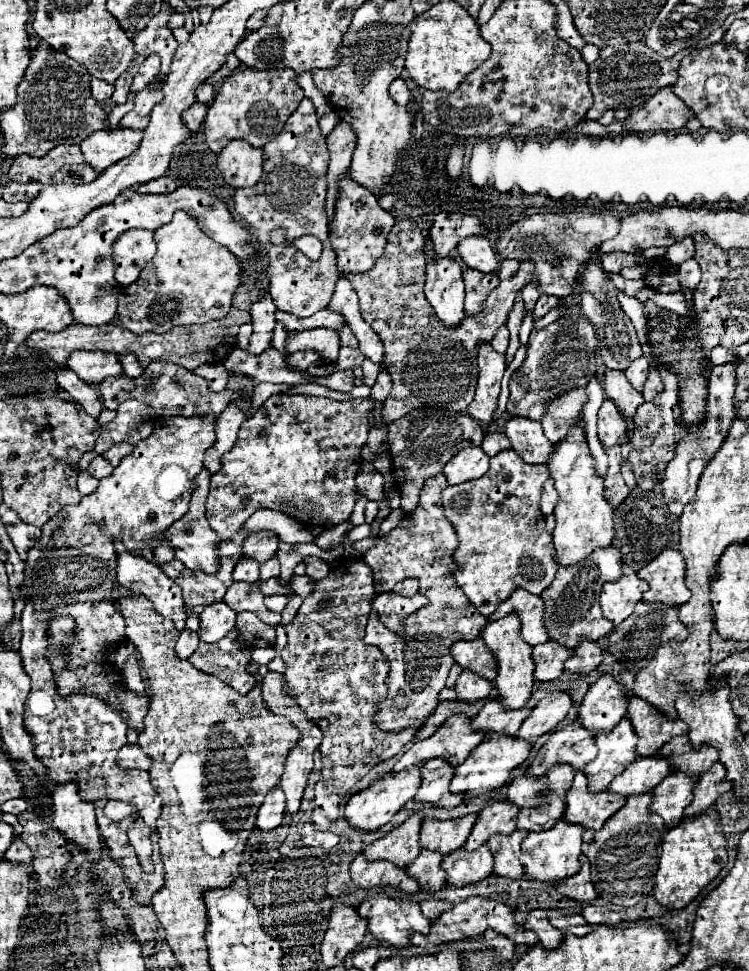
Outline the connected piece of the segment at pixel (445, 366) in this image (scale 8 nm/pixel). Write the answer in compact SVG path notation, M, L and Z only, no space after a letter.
M409 219L397 221L387 237L385 253L377 259L373 269L369 269L367 273L347 275L355 293L359 295L361 317L371 325L371 329L379 335L379 339L385 345L385 365L387 365L387 371L393 379L391 393L383 401L383 411L381 411L381 417L387 425L401 419L411 409L421 409L421 407L451 409L451 411L459 411L459 413L467 411L469 403L473 401L475 385L477 385L477 347L479 347L479 341L491 341L493 333L501 325L507 323L507 315L513 307L515 295L517 295L517 291L521 291L525 287L525 283L529 281L533 267L535 267L533 261L523 261L521 269L517 271L515 277L501 281L499 287L489 293L489 297L485 301L485 309L479 315L465 317L459 327L445 327L437 319L437 315L431 311L431 305L427 303L427 299L423 295L423 283L425 283L423 267L427 263L423 251L425 251L425 239L423 239L419 227Z

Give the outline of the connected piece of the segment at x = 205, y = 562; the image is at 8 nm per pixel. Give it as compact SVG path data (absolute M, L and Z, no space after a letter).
M201 471L197 475L197 489L191 495L189 501L189 511L183 519L175 521L169 531L165 531L165 535L159 535L159 539L167 539L167 543L171 543L171 549L175 551L175 559L179 559L187 569L201 569L205 573L215 573L215 569L219 567L217 561L217 545L219 545L219 535L215 535L215 531L211 531L207 517L205 517L205 499L209 495L209 471Z

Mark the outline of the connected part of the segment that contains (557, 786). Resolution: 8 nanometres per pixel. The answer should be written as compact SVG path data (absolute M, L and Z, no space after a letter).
M557 765L551 767L543 777L529 777L521 775L515 779L515 805L519 807L517 815L517 829L523 831L547 831L555 827L555 823L563 817L565 811L565 793L571 787L575 769L571 765Z

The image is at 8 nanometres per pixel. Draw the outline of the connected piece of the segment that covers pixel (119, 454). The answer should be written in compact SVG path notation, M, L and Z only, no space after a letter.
M117 443L117 445L113 445L109 451L105 451L103 457L105 457L113 467L117 467L119 461L121 461L125 455L129 455L131 451L133 451L133 445L129 445L129 443Z

